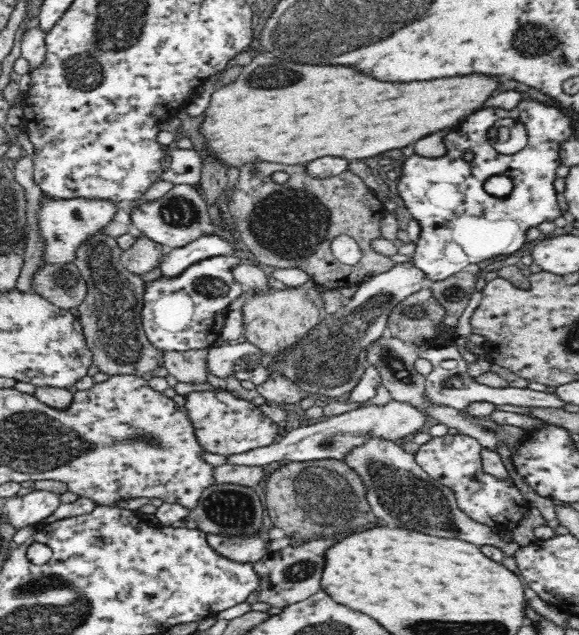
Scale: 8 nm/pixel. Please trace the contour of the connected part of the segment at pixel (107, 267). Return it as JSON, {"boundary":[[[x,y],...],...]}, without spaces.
{"boundary":[[[104,232],[88,240],[76,252],[78,258],[74,264],[86,279],[87,286],[87,294],[78,306],[79,321],[86,346],[92,353],[92,362],[99,372],[108,377],[117,374],[142,377],[158,366],[162,354],[147,339],[141,323],[144,281],[119,263],[121,253],[116,240],[104,236]]]}

